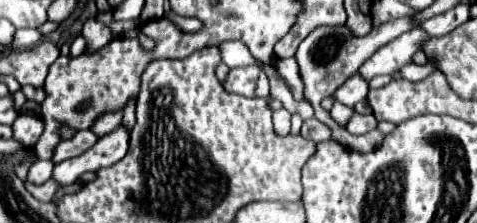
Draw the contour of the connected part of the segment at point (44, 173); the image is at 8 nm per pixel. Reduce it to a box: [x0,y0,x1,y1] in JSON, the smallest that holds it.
[27,160,53,186]

